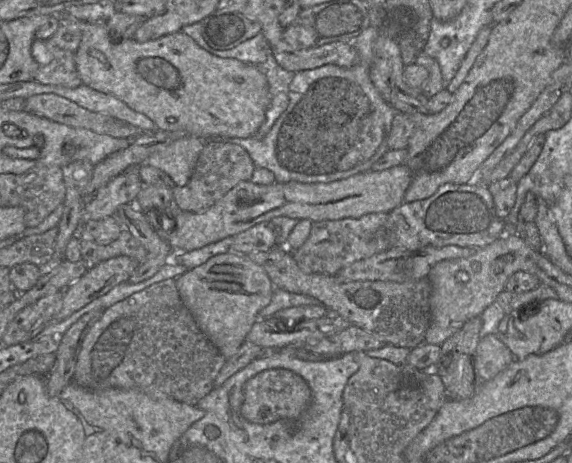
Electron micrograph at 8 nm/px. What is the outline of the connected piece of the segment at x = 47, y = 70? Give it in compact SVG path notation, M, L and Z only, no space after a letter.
M35 39L31 54L39 66L32 81L66 88L76 88L82 84L74 52L60 49L47 40Z

